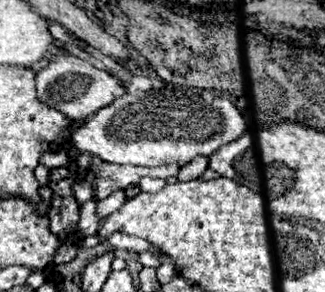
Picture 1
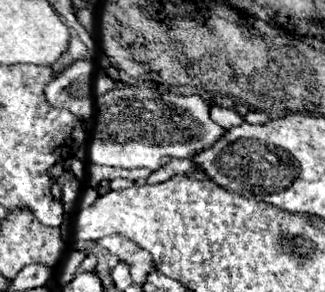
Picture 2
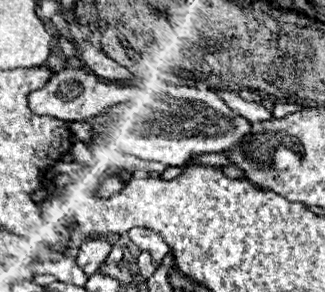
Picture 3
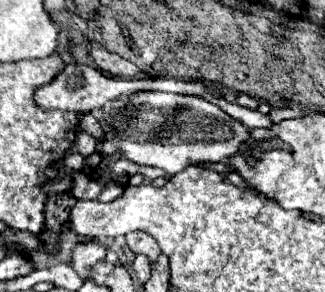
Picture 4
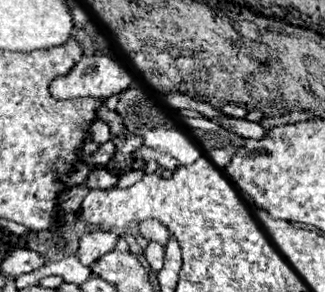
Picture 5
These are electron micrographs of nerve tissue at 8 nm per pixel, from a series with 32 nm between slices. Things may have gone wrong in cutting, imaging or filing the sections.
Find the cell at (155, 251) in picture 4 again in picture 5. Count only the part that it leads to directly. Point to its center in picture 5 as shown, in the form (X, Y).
(150, 228)

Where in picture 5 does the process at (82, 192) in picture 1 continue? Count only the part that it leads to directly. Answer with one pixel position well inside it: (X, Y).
(99, 179)

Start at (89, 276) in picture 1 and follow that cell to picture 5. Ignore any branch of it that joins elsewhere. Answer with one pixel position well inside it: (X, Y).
(93, 245)

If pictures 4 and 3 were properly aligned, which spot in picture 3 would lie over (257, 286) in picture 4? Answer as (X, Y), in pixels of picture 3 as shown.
(262, 279)

